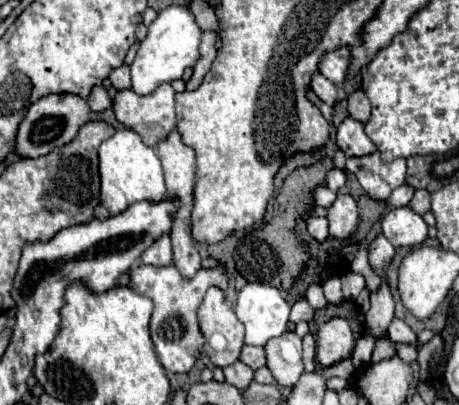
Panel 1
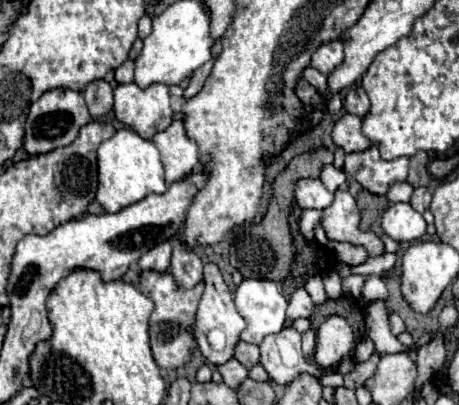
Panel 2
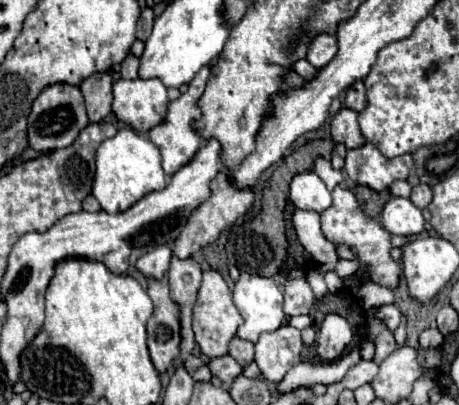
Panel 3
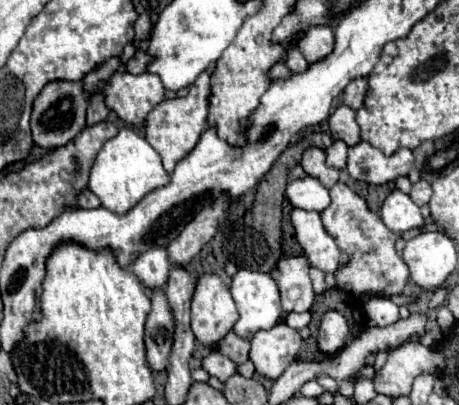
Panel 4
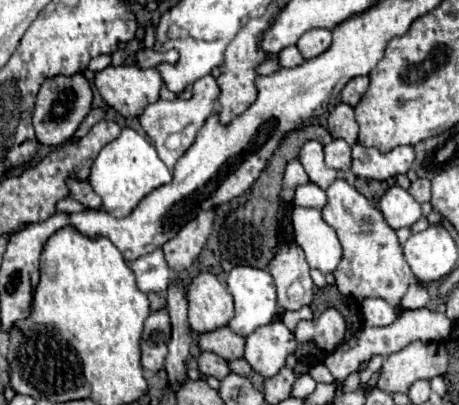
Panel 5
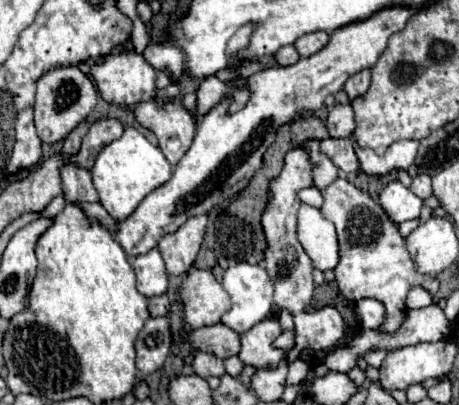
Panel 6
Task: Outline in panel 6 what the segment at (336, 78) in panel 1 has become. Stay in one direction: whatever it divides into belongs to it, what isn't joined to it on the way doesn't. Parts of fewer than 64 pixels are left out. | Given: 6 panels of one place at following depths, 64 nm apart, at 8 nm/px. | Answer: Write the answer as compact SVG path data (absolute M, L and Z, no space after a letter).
M310 32L310 34L304 34L302 38L298 38L294 46L300 52L300 56L306 58L306 56L320 52L328 44L328 40L330 40L330 36L326 32Z

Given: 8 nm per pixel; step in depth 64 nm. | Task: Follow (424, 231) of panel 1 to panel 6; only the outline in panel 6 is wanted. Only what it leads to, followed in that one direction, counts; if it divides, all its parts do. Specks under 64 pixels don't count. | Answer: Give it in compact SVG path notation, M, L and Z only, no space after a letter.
M394 180L380 192L380 206L394 224L402 224L420 216L422 200L416 194L412 194L406 186L402 186L398 180Z

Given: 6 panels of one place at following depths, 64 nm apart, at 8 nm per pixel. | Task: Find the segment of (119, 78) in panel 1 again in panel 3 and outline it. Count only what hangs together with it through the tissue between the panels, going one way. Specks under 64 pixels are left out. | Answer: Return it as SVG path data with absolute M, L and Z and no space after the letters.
M128 56L122 64L120 64L120 76L126 80L134 80L138 76L138 58L136 56Z

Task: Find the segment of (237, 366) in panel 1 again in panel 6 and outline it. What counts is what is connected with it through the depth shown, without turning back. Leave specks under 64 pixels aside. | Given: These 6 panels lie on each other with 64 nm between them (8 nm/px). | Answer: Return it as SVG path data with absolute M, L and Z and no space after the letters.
M196 352L192 368L200 378L208 378L208 376L218 376L220 378L220 376L226 374L224 362L220 358L216 358L214 354L208 354L208 352Z

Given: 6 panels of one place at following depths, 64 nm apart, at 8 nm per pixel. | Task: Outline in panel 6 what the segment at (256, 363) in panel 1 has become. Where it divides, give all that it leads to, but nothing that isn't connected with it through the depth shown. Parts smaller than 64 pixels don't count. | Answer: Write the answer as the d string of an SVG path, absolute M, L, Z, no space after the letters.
M214 324L208 328L194 330L190 334L190 342L196 350L210 352L222 360L240 354L240 336L224 324Z

